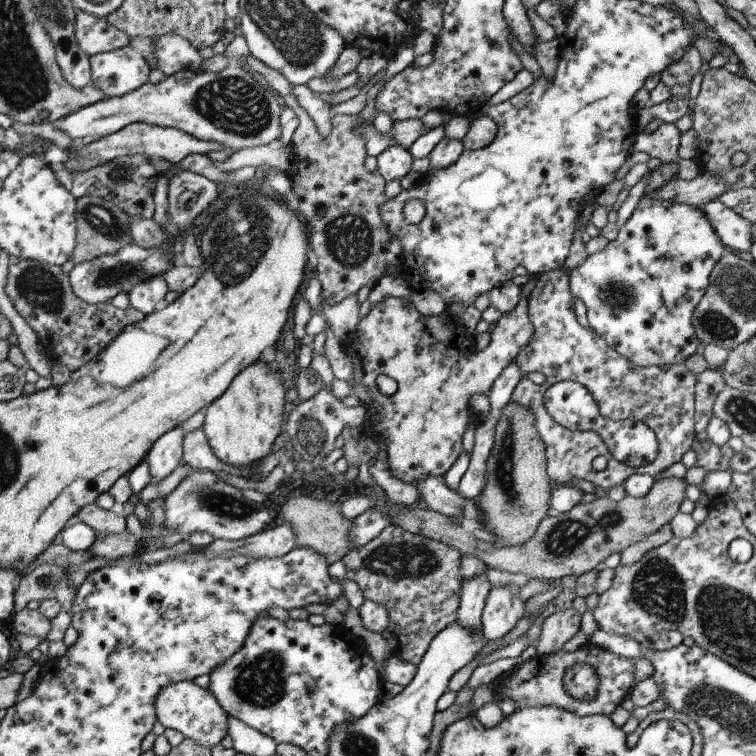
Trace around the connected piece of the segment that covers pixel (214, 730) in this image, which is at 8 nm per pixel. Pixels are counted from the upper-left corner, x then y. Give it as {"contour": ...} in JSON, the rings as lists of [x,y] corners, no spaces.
{"contour":[[[180,681],[162,688],[154,704],[154,710],[165,728],[178,730],[186,739],[192,739],[208,748],[216,746],[228,734],[227,711],[211,691],[198,688],[192,681]]]}

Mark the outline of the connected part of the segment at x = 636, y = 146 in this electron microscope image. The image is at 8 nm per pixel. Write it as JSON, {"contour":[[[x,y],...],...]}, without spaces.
{"contour":[[[663,123],[652,134],[644,132],[637,134],[631,150],[642,151],[666,164],[678,164],[681,160],[678,155],[680,135],[681,133],[674,123]]]}

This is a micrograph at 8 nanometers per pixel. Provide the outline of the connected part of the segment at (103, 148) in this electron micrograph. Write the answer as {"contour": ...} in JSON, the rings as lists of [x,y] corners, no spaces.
{"contour":[[[132,123],[110,136],[97,139],[90,144],[83,145],[75,143],[71,147],[68,147],[66,149],[68,158],[61,166],[70,171],[83,173],[84,171],[93,169],[95,166],[110,162],[115,158],[135,154],[147,154],[149,157],[163,158],[174,165],[181,163],[187,156],[207,155],[213,150],[222,149],[229,151],[228,148],[225,148],[220,143],[200,140],[180,129],[159,127],[148,123]]]}

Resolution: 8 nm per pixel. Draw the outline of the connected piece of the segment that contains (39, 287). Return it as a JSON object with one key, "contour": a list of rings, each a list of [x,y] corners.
{"contour":[[[13,258],[9,272],[5,291],[14,308],[39,336],[49,360],[59,362],[70,372],[80,369],[102,353],[128,325],[142,322],[148,316],[132,306],[120,309],[120,306],[112,305],[112,301],[97,305],[84,302],[76,296],[71,274],[64,270],[64,266]]]}

